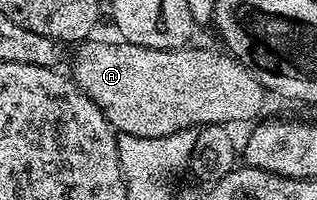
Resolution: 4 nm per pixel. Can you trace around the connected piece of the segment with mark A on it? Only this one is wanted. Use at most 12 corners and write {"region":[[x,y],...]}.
{"region":[[77,48],[72,78],[115,132],[257,120],[268,92],[233,55]]}

